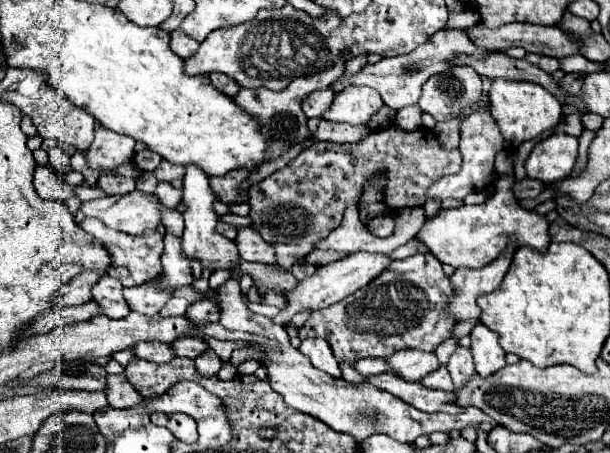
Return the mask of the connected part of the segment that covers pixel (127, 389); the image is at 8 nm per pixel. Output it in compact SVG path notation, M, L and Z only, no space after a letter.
M126 374L108 376L108 388L106 388L108 400L112 408L132 408L132 406L144 406L146 398L126 382Z

